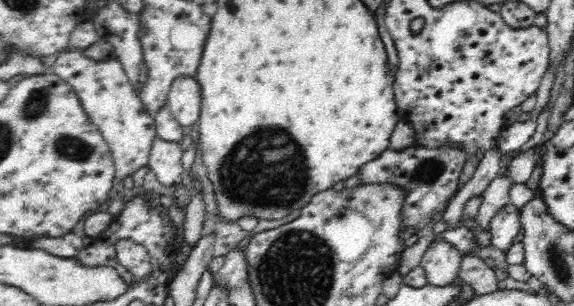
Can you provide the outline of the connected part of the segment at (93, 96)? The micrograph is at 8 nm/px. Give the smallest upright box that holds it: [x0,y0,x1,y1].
[49,49,157,183]

